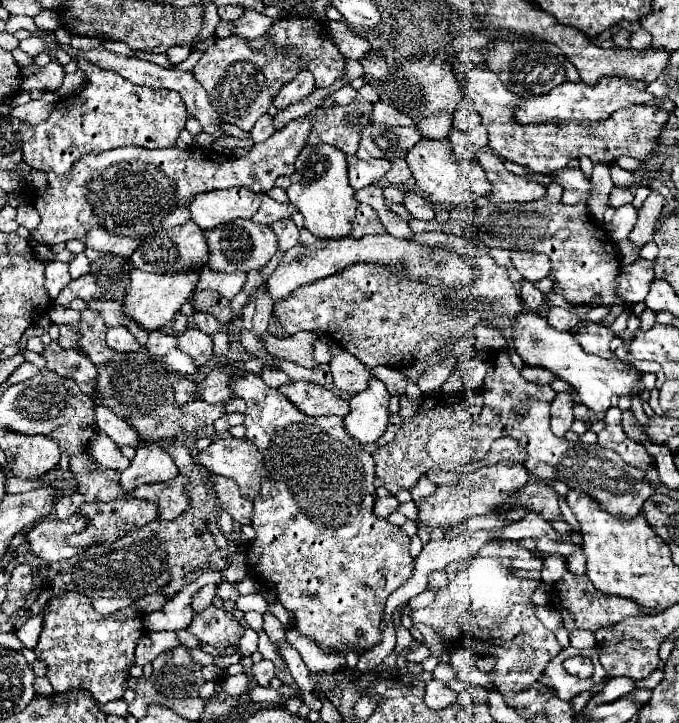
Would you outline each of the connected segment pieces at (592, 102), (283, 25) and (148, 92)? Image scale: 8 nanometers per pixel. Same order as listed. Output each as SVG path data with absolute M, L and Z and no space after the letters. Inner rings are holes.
M604 77L598 85L586 85L586 83L562 83L560 87L554 87L548 95L524 95L522 105L516 111L516 119L520 123L542 123L548 119L572 119L572 121L602 121L608 119L616 109L630 107L630 105L642 105L652 101L654 95L646 91L646 85L636 79L628 77Z
M312 17L276 19L266 31L266 37L268 41L262 49L252 49L248 39L238 35L218 39L204 51L202 59L192 71L198 83L206 89L208 99L218 111L220 119L240 127L242 131L250 131L254 127L258 117L262 117L272 105L280 87L292 81L302 69L312 73L317 88L326 88L344 75L344 55L332 43L326 25ZM302 57L306 59L304 65L298 61Z
M78 61L78 67L86 73L88 83L86 87L74 95L72 99L62 99L50 117L40 123L40 125L20 125L20 133L24 135L24 161L32 169L40 169L44 173L54 171L54 173L66 173L82 155L88 153L100 153L116 147L126 147L126 145L138 145L138 147L148 147L148 149L162 149L162 147L174 147L180 131L184 129L189 116L184 102L176 91L156 91L152 87L140 87L132 85L128 79L114 71L100 69L96 65L90 65L86 61Z

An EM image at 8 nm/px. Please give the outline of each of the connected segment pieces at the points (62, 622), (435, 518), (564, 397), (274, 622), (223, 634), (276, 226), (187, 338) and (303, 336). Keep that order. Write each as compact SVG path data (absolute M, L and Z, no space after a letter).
M66 593L52 599L44 611L44 629L34 653L48 663L46 677L54 691L62 693L82 687L92 691L100 703L122 699L126 691L126 671L134 663L134 649L144 633L140 613L132 607L124 607L116 613L100 615L92 609L88 597L78 593Z
M500 461L490 467L482 467L474 473L462 475L458 481L446 487L436 487L436 491L430 497L424 497L416 507L418 507L418 517L416 525L418 527L444 527L452 529L458 523L478 517L478 515L488 515L496 505L506 503L518 489L522 489L530 479L530 473L524 469L522 463L512 463L512 461Z
M558 393L554 401L550 403L552 407L552 431L558 437L564 437L566 431L570 431L574 423L574 395L572 393Z
M266 613L264 615L264 631L268 633L268 637L270 637L272 643L286 639L286 635L284 635L286 633L286 627L272 613Z
M214 605L196 615L186 631L192 633L200 643L208 643L218 649L238 645L240 637L244 635L244 627L232 617L232 613L226 613Z
M282 219L282 221L276 221L270 225L274 229L274 233L278 235L278 251L288 251L292 249L296 243L298 243L298 237L300 237L300 231L296 227L296 223L292 219Z
M192 327L192 329L186 329L182 335L178 335L178 347L186 355L192 355L192 359L198 367L204 367L212 359L214 343L212 343L210 335Z
M300 331L292 337L274 337L270 333L264 333L264 349L276 357L276 359L286 359L302 367L316 367L316 359L312 355L312 341L316 339L314 333Z

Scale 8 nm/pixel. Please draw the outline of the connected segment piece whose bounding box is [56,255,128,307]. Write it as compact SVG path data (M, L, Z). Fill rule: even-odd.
M106 255L92 263L92 271L82 275L80 279L74 279L68 283L60 295L56 297L56 303L62 307L68 307L76 297L84 301L92 299L124 299L128 289L128 271L122 269L124 257L118 255Z

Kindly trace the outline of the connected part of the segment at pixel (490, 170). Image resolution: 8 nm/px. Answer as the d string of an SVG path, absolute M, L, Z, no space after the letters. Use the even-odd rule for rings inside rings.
M484 151L478 155L478 161L492 185L492 191L488 193L488 199L492 203L528 203L540 199L546 193L544 185L508 173L502 159L496 155Z

